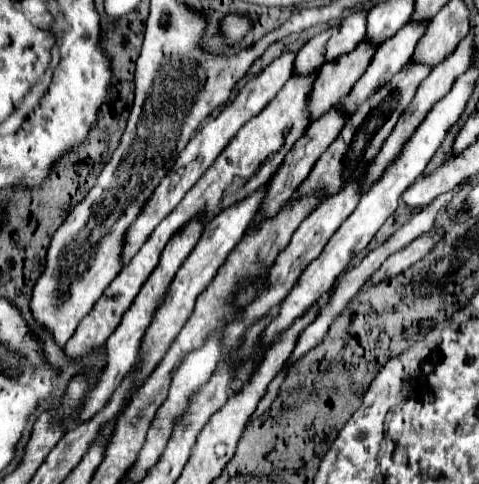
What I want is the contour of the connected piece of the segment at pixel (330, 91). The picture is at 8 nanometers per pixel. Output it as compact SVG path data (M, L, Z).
M361 40L353 52L343 54L321 68L317 84L313 86L313 120L317 120L329 104L337 104L337 100L343 100L343 96L351 92L353 84L365 74L375 52L375 44Z

